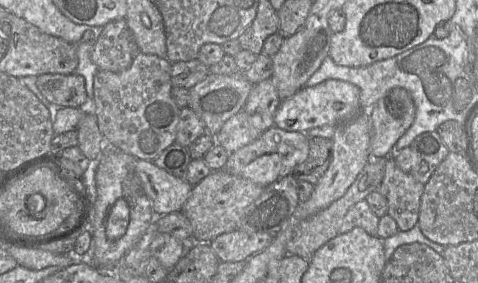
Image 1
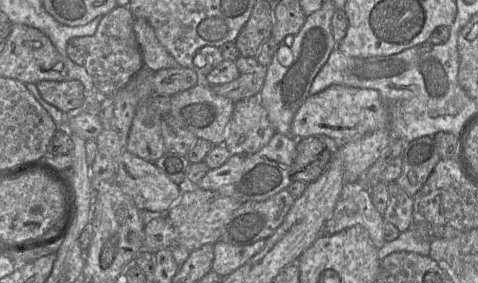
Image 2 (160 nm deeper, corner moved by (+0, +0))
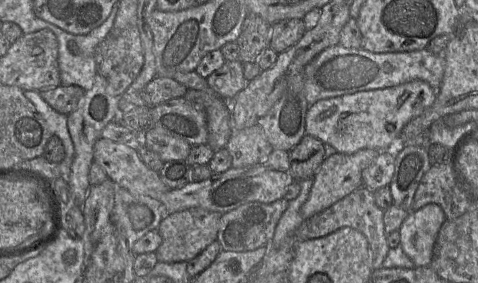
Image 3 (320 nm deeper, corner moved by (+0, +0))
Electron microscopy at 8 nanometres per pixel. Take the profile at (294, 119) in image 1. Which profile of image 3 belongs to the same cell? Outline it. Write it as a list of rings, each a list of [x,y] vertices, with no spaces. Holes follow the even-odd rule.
[[[422,80],[398,86],[355,92],[322,99],[310,105],[305,117],[307,135],[329,144],[336,152],[352,154],[361,149],[395,149],[404,126],[430,107],[437,90]]]

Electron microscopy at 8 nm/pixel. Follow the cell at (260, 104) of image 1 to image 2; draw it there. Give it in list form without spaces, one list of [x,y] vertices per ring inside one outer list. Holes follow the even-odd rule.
[[[258,96],[235,104],[224,145],[231,155],[252,154],[269,143],[276,133]]]

